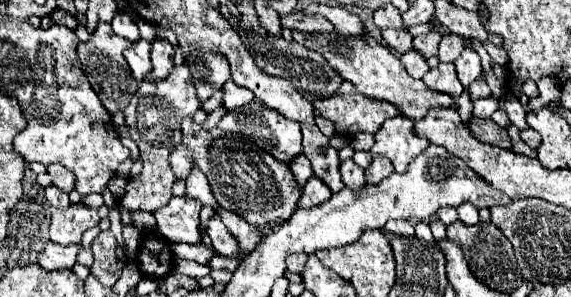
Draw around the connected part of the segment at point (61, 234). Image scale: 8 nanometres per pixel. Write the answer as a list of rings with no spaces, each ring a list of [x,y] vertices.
[[[84,203],[70,205],[68,209],[50,207],[50,213],[52,213],[50,241],[58,243],[58,245],[80,243],[82,233],[100,223],[98,211],[88,207],[88,205],[84,205]]]

